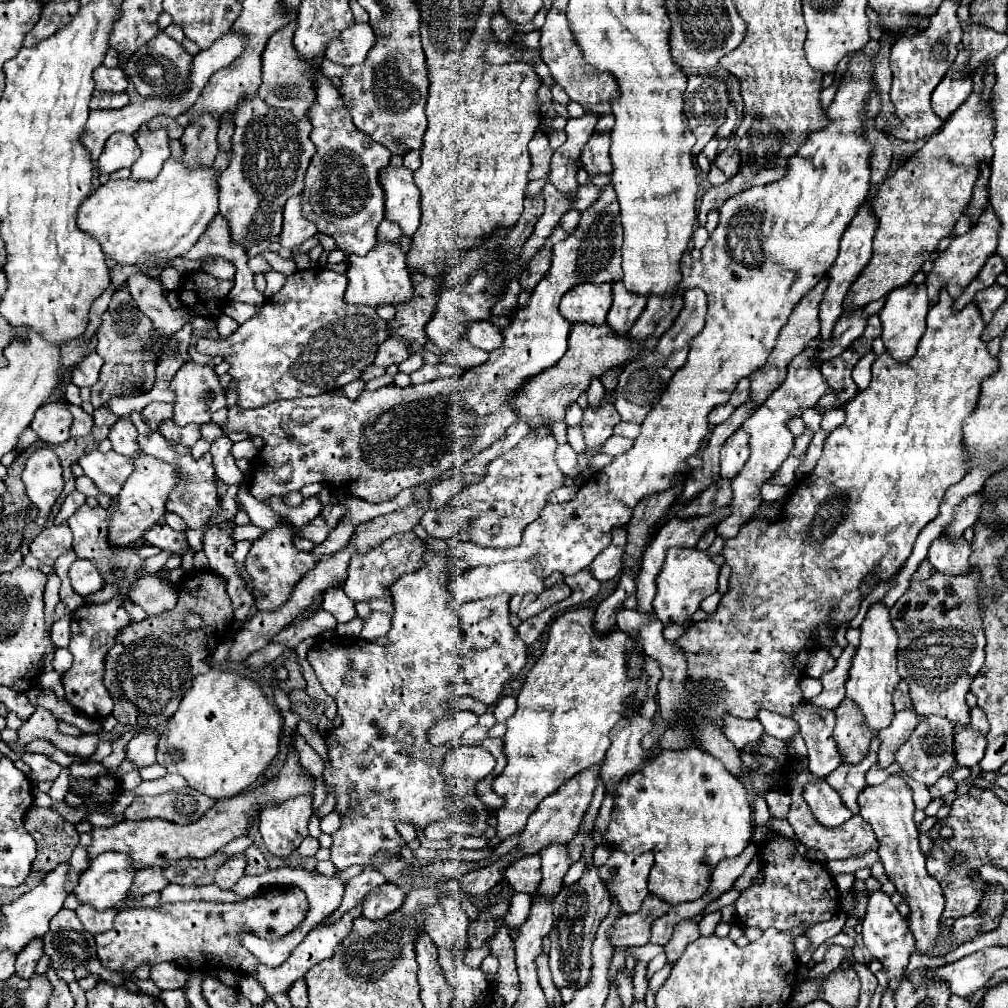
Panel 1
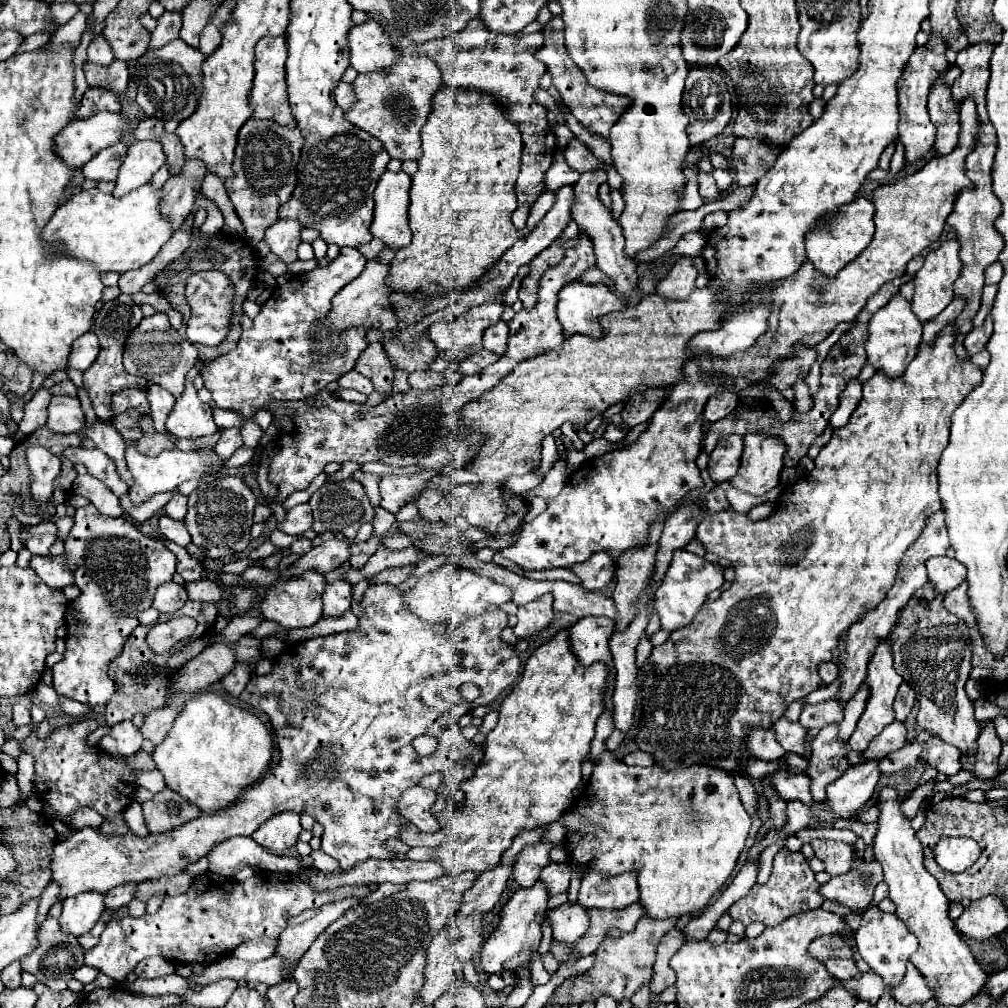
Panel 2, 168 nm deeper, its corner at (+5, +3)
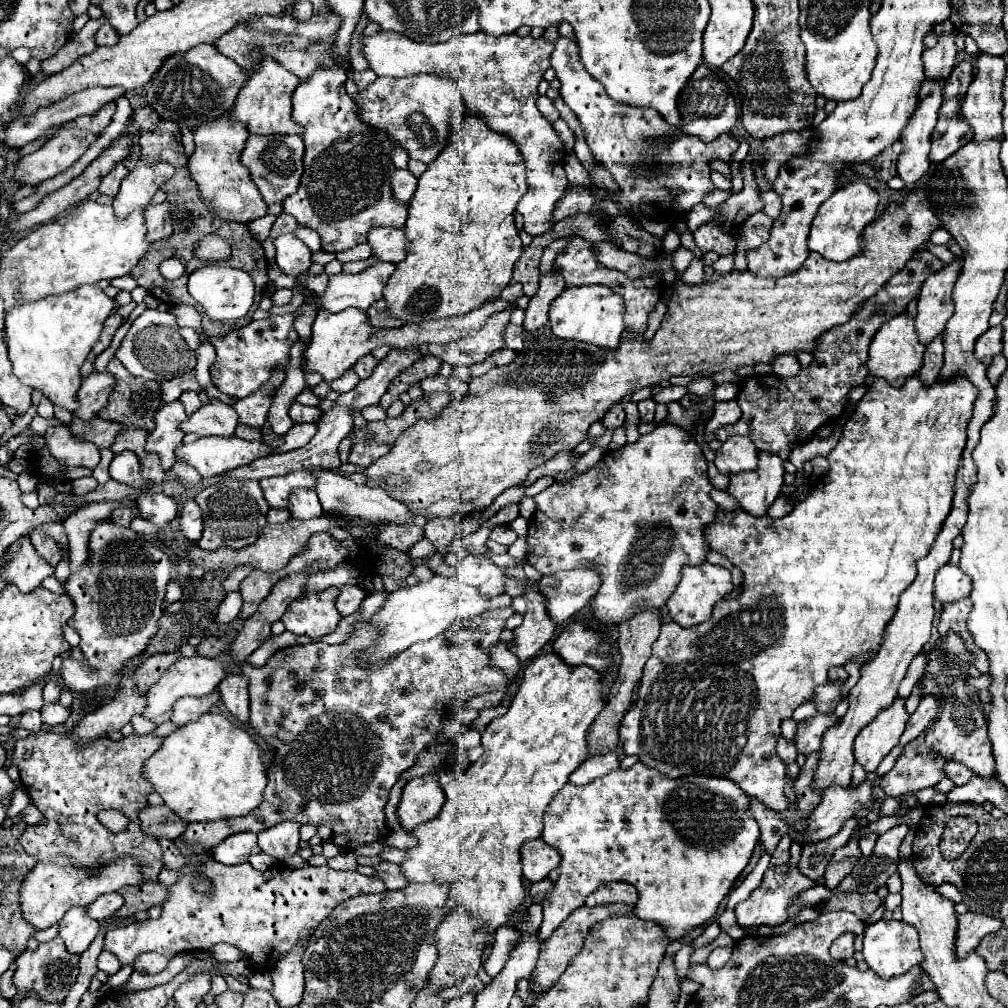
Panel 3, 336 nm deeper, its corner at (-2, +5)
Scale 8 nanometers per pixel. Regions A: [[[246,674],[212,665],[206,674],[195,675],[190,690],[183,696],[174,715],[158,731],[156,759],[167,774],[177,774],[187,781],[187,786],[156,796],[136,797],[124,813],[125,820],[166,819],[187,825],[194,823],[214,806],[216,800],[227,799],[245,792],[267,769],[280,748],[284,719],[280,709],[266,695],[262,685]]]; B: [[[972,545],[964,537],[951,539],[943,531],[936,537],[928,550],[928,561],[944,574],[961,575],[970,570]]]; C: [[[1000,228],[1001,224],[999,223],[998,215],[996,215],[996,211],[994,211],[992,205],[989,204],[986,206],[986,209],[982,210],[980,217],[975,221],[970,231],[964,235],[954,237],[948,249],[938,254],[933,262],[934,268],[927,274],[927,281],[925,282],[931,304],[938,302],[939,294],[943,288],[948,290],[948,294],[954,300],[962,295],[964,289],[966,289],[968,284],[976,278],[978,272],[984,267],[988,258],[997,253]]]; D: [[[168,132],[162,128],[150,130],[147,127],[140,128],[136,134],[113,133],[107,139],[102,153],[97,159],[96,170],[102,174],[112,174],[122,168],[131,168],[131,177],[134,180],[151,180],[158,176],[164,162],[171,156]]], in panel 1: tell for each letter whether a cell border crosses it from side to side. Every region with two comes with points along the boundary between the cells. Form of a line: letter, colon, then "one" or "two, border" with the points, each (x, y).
A: two, border (187, 786), (196, 788), (215, 800)
B: one
C: one
D: two, border (134, 135), (138, 156), (133, 161), (131, 167)

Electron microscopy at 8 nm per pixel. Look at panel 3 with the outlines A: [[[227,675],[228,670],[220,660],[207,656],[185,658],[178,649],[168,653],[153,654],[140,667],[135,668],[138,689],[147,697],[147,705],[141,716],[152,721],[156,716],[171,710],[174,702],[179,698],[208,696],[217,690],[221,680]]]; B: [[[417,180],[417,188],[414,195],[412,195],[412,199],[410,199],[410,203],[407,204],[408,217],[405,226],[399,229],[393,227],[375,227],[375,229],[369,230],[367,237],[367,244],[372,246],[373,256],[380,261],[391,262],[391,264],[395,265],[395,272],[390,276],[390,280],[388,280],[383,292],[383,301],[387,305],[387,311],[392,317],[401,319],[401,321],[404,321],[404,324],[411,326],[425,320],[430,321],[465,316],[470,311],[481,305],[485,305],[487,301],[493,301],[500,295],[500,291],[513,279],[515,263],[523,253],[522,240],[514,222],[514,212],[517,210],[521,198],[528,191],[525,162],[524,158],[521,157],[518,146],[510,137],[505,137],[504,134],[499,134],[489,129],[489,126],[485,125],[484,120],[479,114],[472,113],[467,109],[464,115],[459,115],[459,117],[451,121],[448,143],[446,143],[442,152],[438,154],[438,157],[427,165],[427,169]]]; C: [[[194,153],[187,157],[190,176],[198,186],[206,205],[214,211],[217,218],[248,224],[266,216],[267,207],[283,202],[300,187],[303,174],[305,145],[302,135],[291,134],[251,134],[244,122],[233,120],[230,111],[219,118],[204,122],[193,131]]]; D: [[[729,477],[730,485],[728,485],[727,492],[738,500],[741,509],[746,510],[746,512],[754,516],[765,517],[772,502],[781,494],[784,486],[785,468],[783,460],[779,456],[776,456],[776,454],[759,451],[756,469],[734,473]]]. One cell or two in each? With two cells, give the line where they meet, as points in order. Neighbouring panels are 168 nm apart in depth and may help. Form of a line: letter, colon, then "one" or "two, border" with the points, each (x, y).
A: two, border (183, 657), (172, 663), (147, 690), (146, 694)
B: two, border (403, 228), (408, 241), (406, 254), (395, 265)
C: two, border (249, 133), (239, 155), (239, 160), (247, 167), (251, 181), (257, 187), (267, 206)
D: one

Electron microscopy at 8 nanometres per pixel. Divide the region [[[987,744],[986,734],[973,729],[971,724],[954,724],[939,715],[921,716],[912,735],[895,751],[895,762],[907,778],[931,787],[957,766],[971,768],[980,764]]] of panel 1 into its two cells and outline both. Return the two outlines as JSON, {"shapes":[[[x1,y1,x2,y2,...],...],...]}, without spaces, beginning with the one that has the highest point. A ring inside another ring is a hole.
{"shapes":[[[939,715,921,716,914,732,905,743,895,751,895,762,907,775,907,778,931,787,942,776,954,771,957,767,955,759,955,724,950,719]],[[955,724,955,759,957,766,971,768,980,764,988,741,986,734,973,729,971,724]]]}

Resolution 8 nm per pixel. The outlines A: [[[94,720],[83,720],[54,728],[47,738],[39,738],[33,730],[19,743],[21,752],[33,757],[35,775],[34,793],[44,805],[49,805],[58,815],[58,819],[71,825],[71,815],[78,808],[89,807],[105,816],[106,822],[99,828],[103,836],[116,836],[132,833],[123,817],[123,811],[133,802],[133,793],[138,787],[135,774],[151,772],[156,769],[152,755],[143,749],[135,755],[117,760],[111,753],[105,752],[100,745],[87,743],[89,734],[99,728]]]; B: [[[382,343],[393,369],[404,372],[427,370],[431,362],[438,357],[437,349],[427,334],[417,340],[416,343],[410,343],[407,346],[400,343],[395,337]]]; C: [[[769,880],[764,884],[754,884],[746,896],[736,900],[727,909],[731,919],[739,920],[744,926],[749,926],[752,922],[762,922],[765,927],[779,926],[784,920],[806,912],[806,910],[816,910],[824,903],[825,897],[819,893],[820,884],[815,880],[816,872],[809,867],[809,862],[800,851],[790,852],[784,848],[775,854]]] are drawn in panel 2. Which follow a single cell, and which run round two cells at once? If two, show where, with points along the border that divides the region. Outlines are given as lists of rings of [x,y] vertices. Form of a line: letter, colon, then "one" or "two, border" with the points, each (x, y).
A: one
B: one
C: one

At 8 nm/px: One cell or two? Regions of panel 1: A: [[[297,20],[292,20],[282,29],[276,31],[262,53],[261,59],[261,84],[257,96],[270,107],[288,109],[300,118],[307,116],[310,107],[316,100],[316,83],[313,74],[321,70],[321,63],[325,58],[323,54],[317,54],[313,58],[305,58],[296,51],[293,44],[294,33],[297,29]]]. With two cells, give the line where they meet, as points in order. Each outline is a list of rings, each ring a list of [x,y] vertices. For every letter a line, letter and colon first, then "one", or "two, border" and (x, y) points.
A: one

